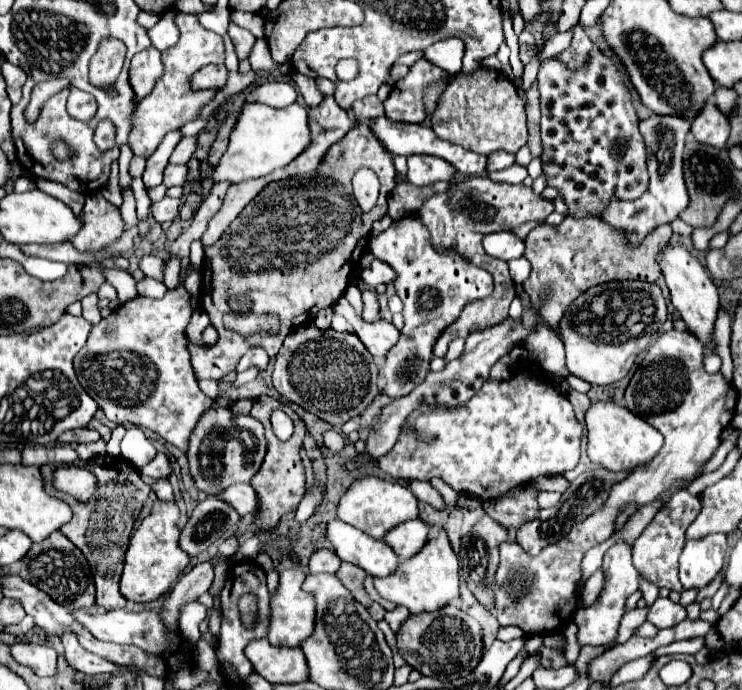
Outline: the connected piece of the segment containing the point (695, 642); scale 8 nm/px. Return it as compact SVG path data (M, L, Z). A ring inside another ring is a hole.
M692 638L689 640L681 640L673 642L673 644L669 644L667 646L663 646L663 648L657 648L655 652L653 652L653 656L655 658L659 658L661 654L696 654L701 648L705 646L705 642L703 642L703 638Z

